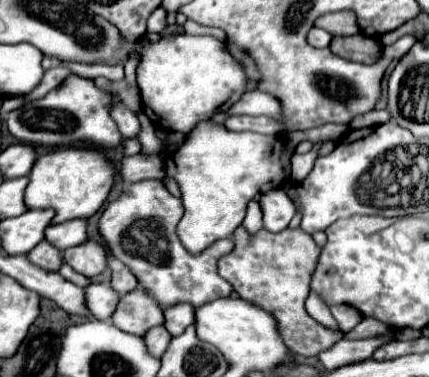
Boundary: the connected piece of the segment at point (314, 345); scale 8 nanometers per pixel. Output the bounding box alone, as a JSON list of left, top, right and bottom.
[219,226,343,356]

